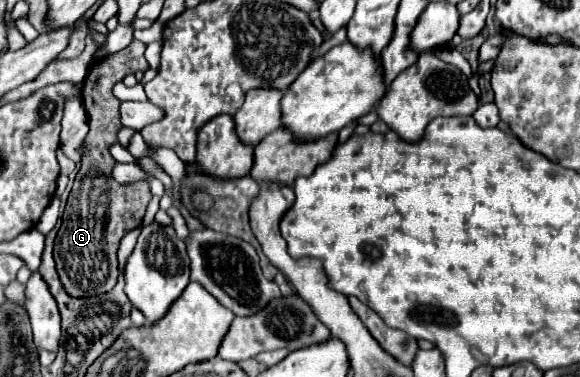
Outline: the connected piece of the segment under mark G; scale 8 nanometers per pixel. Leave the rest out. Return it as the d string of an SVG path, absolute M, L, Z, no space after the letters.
M132 41L126 49L106 55L104 59L92 63L84 83L80 101L88 115L90 131L84 141L84 153L80 161L80 169L76 173L72 191L68 195L66 209L62 213L62 225L54 243L54 261L64 289L72 297L100 297L116 285L118 277L118 245L124 233L134 229L152 199L148 181L136 181L130 185L120 185L112 169L116 165L110 155L110 147L118 143L120 123L120 101L114 97L112 87L122 81L126 75L134 75L136 71L148 71L148 61L144 57L146 43Z

